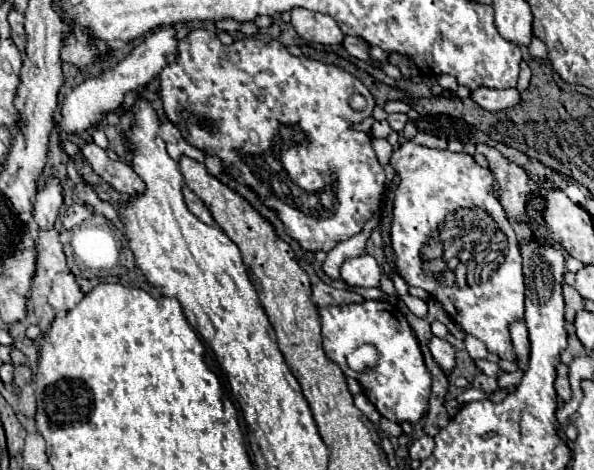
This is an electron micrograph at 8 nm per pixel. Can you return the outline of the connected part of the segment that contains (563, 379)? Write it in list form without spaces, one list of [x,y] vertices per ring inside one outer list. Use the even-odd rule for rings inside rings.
[[[565,364],[557,366],[557,380],[555,380],[555,390],[557,394],[569,402],[571,400],[571,386],[569,386],[569,368]]]

